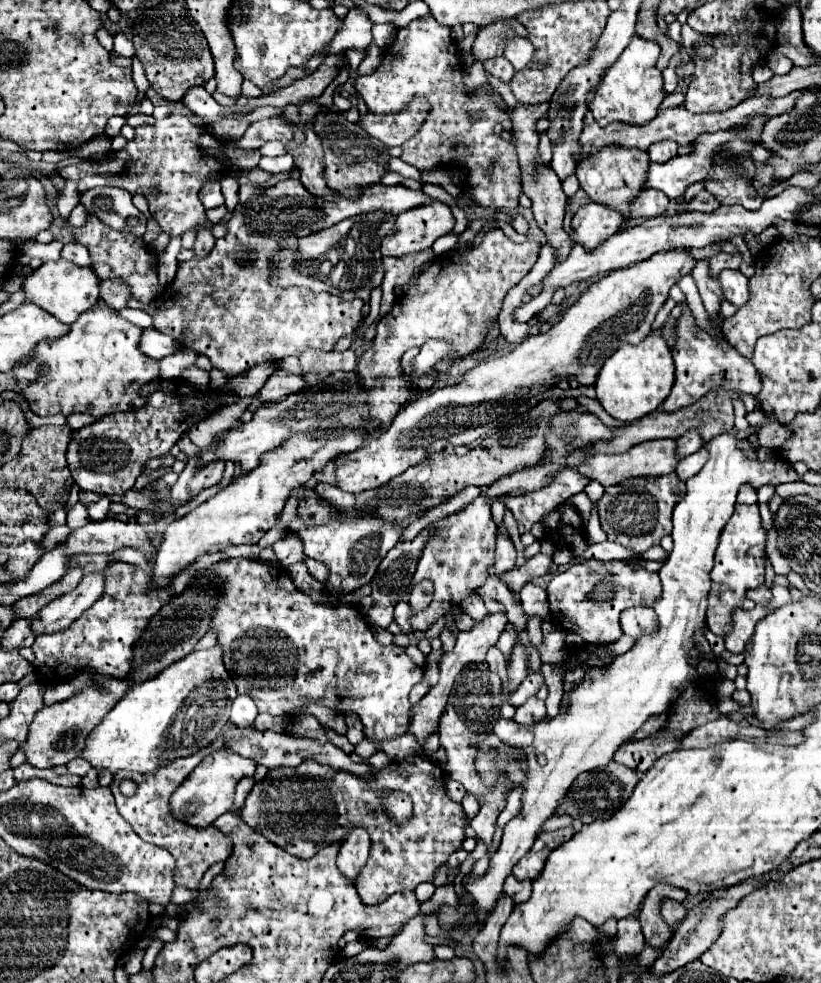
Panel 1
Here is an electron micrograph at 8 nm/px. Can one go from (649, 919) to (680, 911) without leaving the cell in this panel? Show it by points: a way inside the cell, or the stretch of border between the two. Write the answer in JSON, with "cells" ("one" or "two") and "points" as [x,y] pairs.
{"cells":"two","points":[[675,927],[670,926],[664,920],[664,917],[661,913],[661,907],[664,903],[664,900],[667,899],[681,901]]}

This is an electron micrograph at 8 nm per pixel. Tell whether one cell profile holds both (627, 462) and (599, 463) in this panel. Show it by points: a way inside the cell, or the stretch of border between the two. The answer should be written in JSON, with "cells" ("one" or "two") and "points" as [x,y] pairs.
{"cells":"one","points":[[613,462]]}

